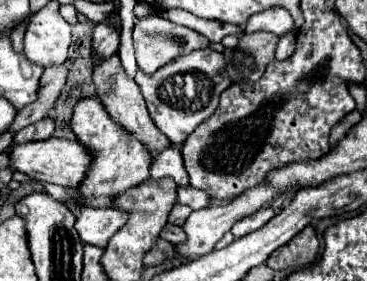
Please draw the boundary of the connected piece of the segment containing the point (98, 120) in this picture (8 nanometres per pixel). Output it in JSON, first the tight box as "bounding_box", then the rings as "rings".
{"bounding_box":[72,96,152,208],"rings":[[[98,96],[80,98],[76,102],[72,114],[72,130],[76,138],[96,156],[94,164],[90,166],[80,186],[80,194],[82,194],[80,206],[110,208],[116,194],[126,192],[128,188],[134,188],[150,178],[150,164],[152,164],[150,150],[144,144],[140,144],[140,140],[136,140],[132,132],[126,132],[120,124],[116,124],[110,118]]]}

